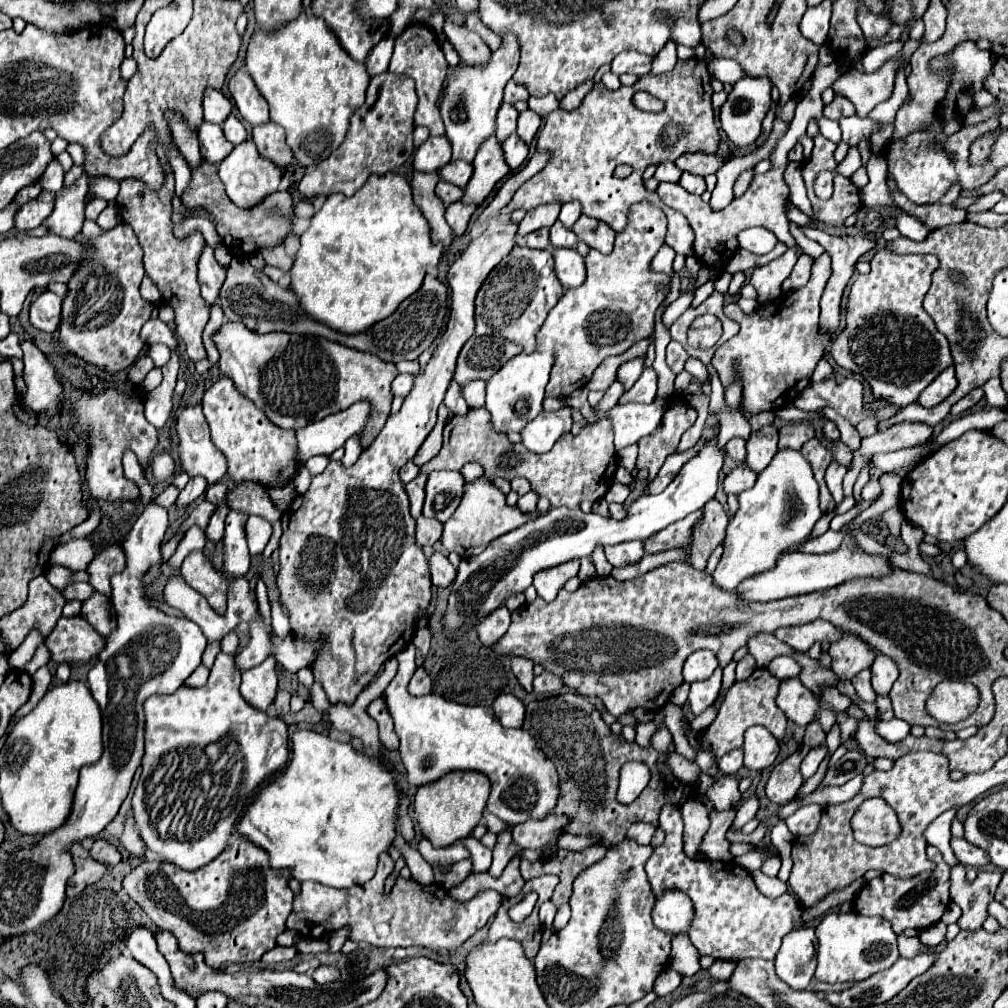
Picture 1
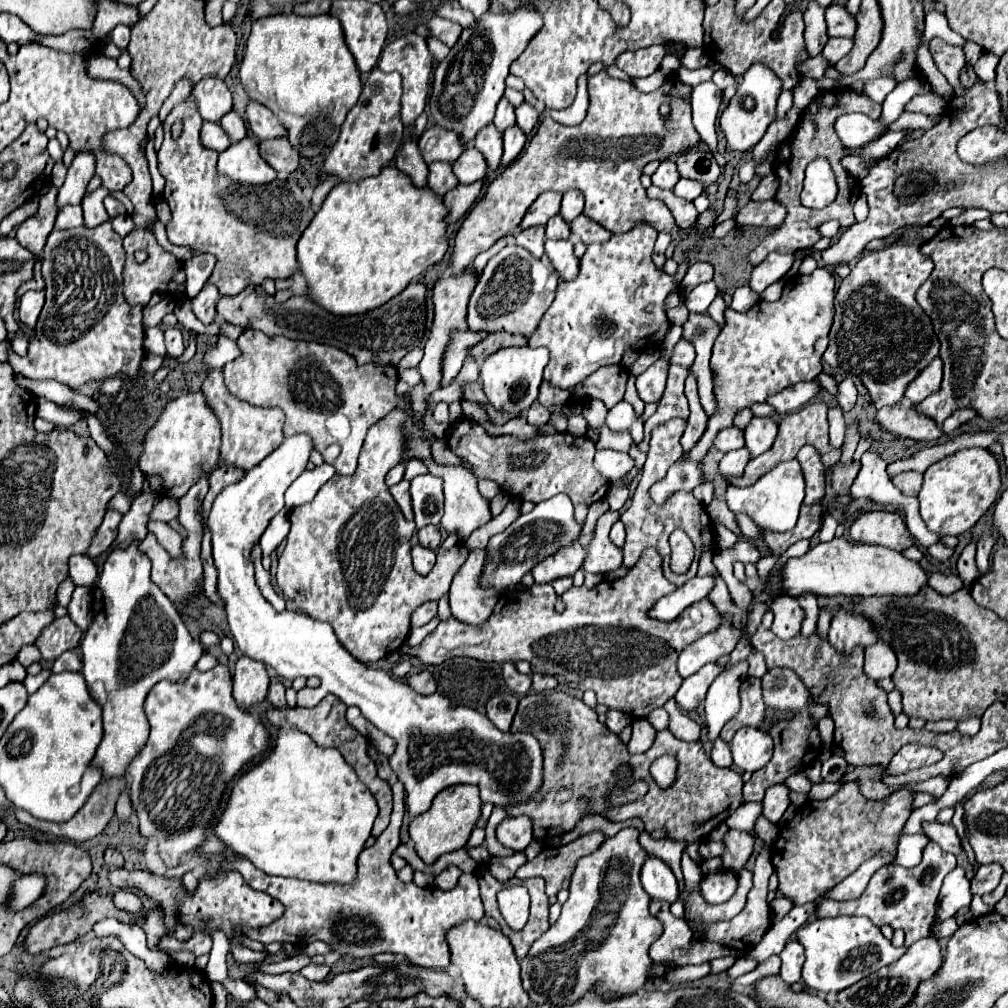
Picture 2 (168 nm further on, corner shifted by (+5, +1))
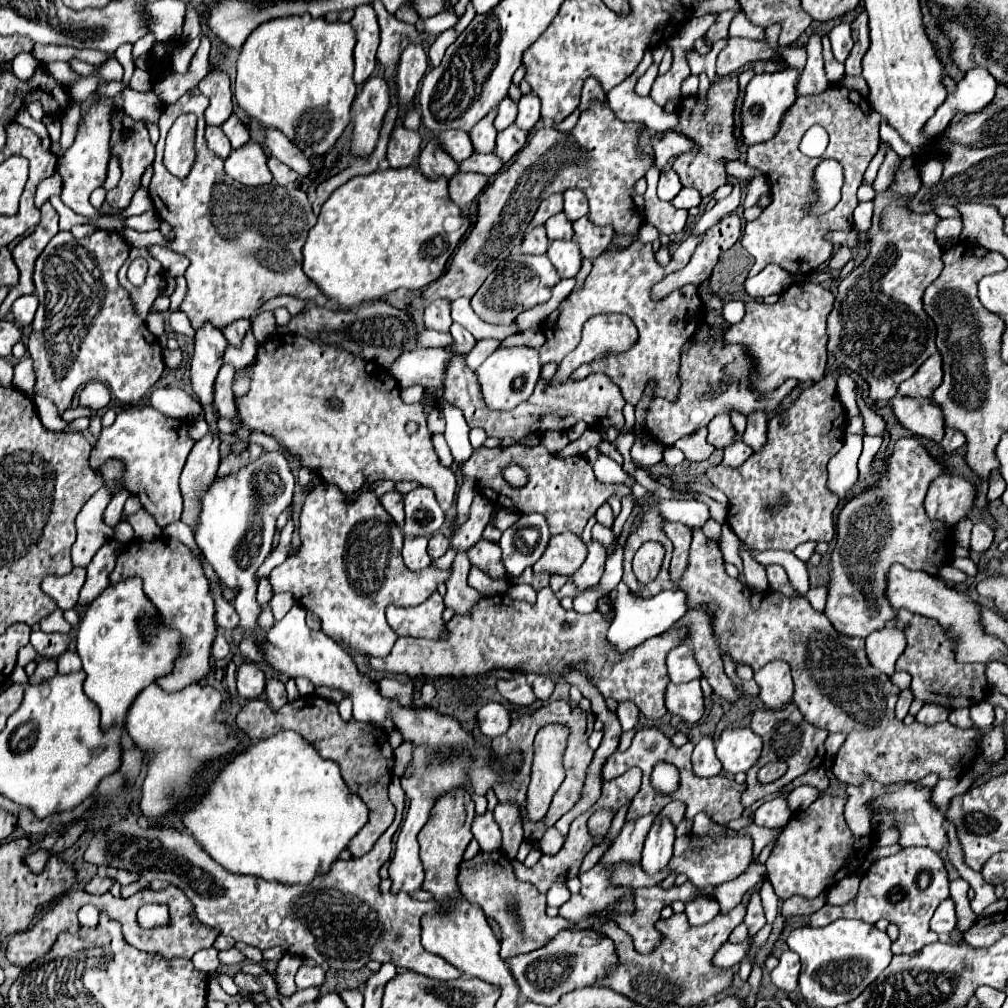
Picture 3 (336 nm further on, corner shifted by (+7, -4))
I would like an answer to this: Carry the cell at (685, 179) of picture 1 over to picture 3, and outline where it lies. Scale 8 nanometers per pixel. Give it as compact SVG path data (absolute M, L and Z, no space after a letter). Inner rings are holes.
M681 189L679 195L671 201L675 209L691 209L701 203L701 195L695 189Z

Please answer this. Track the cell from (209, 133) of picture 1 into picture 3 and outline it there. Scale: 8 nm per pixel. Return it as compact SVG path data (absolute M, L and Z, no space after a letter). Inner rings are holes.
M207 127L205 129L205 139L207 139L207 145L211 151L215 151L219 157L229 157L231 153L231 145L229 145L229 139L225 137L223 129L221 127Z

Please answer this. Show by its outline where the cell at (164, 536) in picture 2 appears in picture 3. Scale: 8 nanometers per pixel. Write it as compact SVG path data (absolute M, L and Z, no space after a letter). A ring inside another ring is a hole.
M139 509L133 515L121 515L121 521L127 521L135 529L137 539L149 541L153 537L161 537L161 531L157 529L153 517L149 517L149 513L145 513L145 509Z

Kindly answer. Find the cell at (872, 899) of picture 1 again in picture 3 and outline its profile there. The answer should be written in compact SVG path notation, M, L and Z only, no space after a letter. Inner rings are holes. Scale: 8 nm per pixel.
M909 847L899 853L875 861L861 879L859 893L847 905L833 907L825 905L817 913L809 917L813 927L825 927L839 917L861 919L865 923L877 923L879 919L887 919L899 925L899 939L893 943L893 953L917 953L925 945L937 941L937 933L929 929L929 921L939 907L941 901L949 897L949 879L943 867L941 857L933 849L925 847Z

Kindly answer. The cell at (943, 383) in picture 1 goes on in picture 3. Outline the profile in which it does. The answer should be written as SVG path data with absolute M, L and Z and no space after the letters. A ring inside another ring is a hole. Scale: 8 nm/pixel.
M937 351L921 365L921 369L917 369L913 377L909 377L909 381L903 381L899 385L897 393L907 397L931 397L933 391L941 385L941 379L943 379L941 353Z

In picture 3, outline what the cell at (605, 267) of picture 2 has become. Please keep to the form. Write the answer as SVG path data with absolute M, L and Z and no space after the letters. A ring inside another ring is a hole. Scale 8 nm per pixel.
M693 235L687 241L683 241L665 267L659 265L657 259L653 257L652 244L639 243L639 241L635 241L625 251L613 251L613 253L605 251L601 257L597 257L597 261L593 261L593 269L589 277L585 279L585 287L577 293L571 293L565 301L561 301L557 315L555 315L557 319L547 321L545 325L547 343L539 349L541 363L549 363L549 361L561 363L563 357L575 349L577 341L581 339L581 329L585 321L591 319L593 315L623 313L623 315L629 315L639 329L637 345L629 353L623 353L621 357L604 357L583 364L573 371L571 377L585 379L587 375L593 373L605 373L619 385L625 401L631 405L637 405L645 397L645 387L649 383L655 383L653 397L675 401L679 395L679 387L681 387L681 379L679 379L681 347L687 341L691 341L701 321L705 321L705 307L697 295L695 285L685 285L673 291L663 301L651 301L649 293L657 281L661 281L665 275L673 271L683 269L689 263L699 241L701 237L693 237Z

